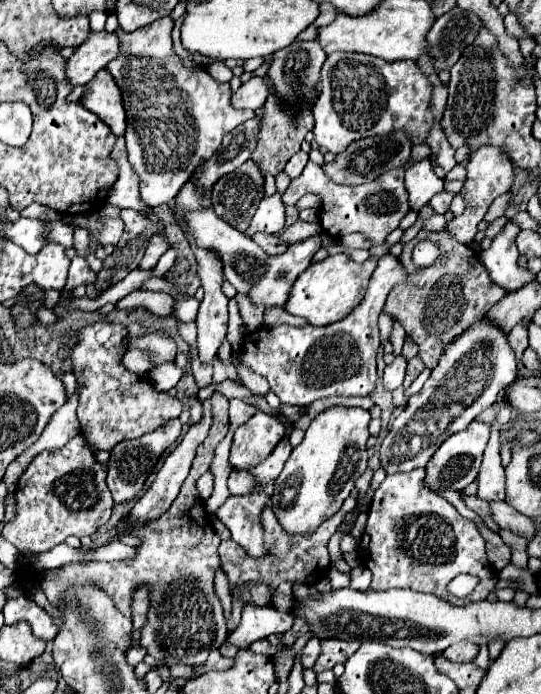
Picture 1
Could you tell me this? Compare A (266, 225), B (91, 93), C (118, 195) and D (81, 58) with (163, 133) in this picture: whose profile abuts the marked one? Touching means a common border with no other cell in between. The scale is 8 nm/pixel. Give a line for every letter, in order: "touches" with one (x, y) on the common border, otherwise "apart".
A: apart
B: touches (122, 98)
C: touches (136, 174)
D: touches (119, 49)

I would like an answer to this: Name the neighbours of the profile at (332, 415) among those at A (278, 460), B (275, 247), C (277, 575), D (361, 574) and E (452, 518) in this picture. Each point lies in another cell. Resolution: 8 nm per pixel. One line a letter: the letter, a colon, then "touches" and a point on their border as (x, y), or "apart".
A: touches (285, 464)
B: apart
C: touches (307, 532)
D: apart
E: apart

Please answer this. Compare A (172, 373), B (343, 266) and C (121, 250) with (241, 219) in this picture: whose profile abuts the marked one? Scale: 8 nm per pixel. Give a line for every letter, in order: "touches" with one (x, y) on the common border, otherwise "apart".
A: apart
B: apart
C: apart

